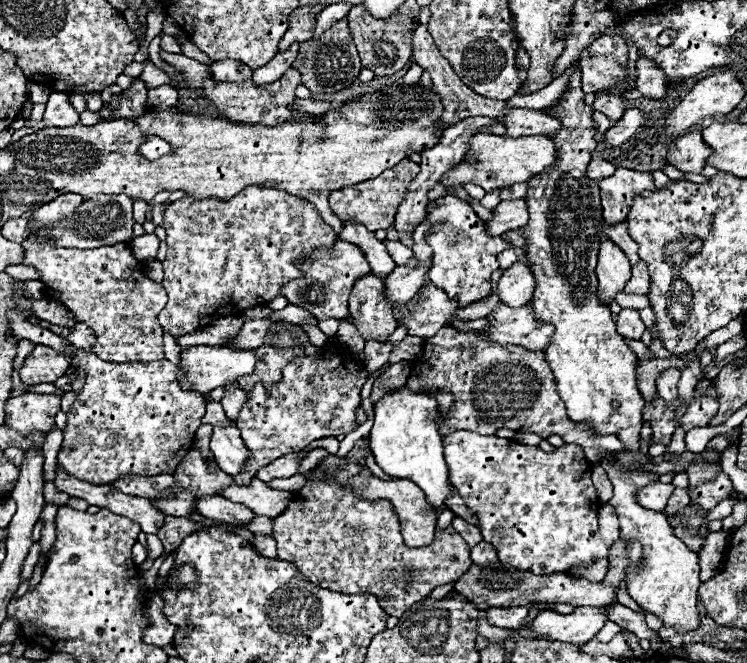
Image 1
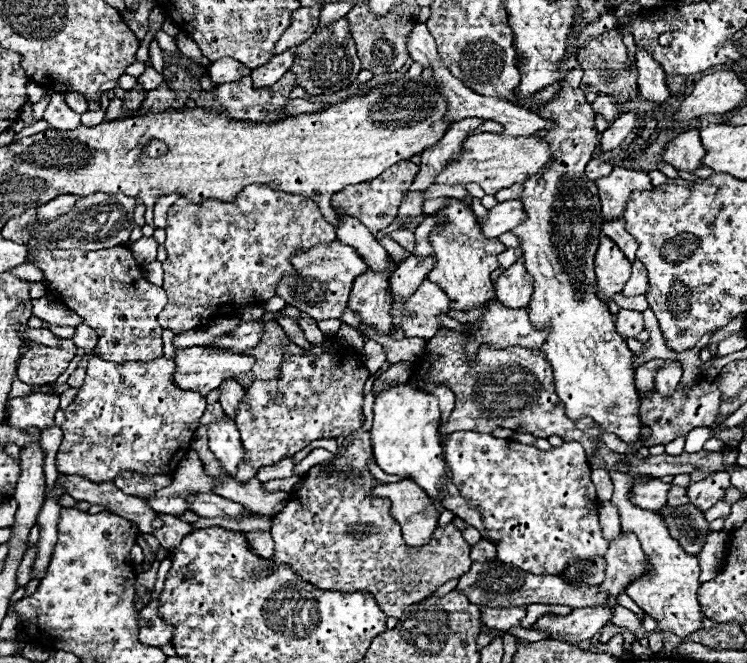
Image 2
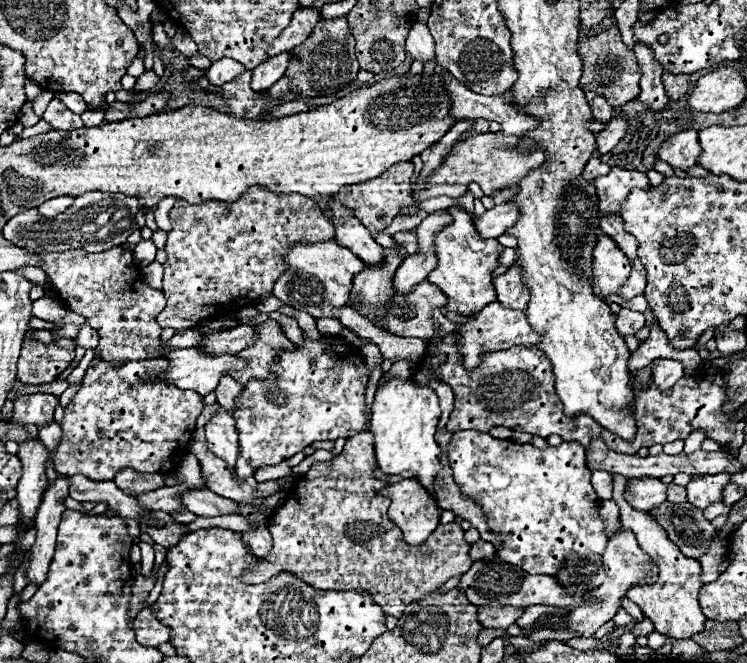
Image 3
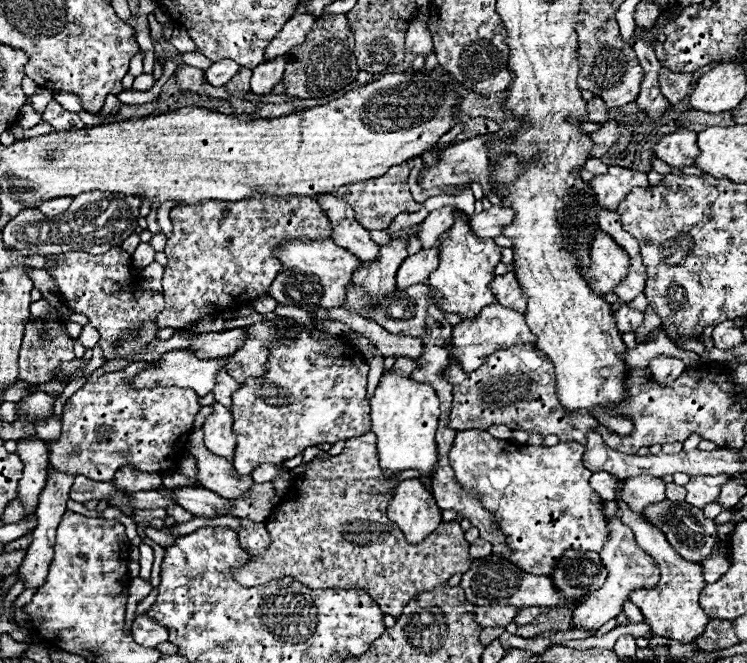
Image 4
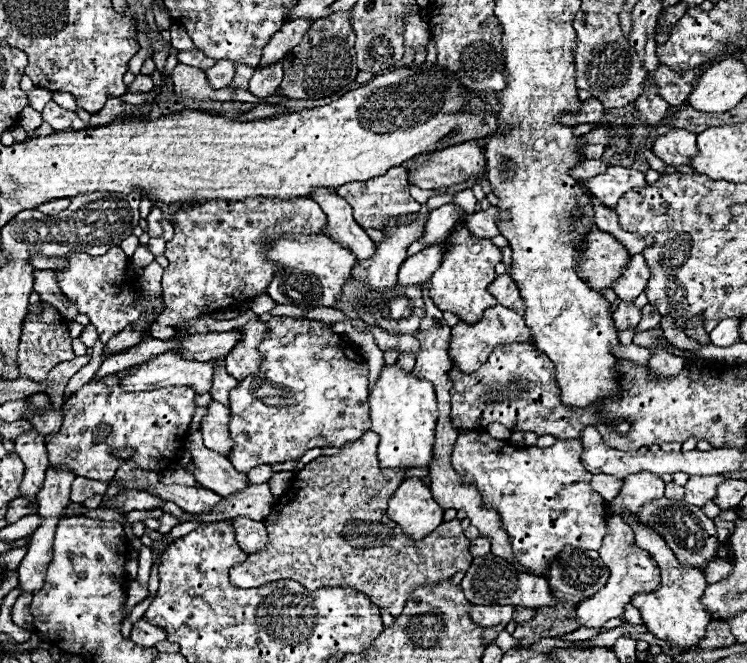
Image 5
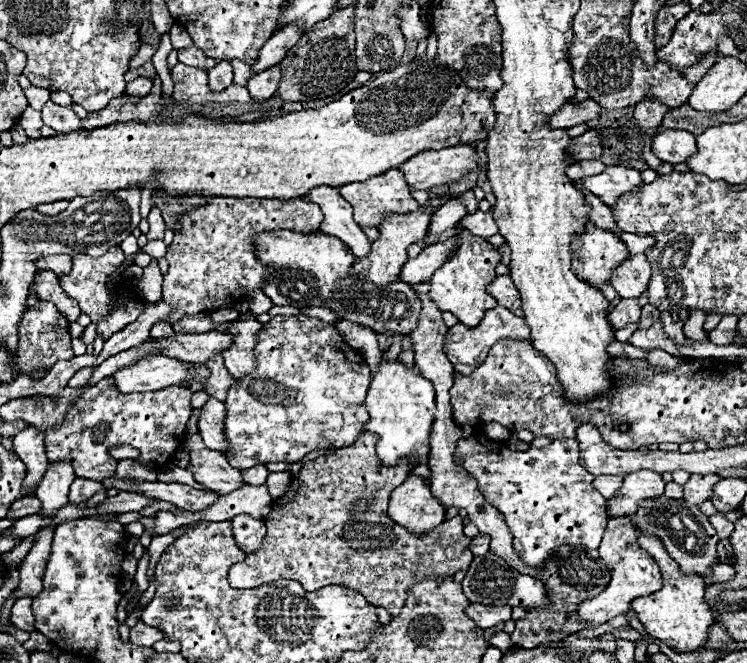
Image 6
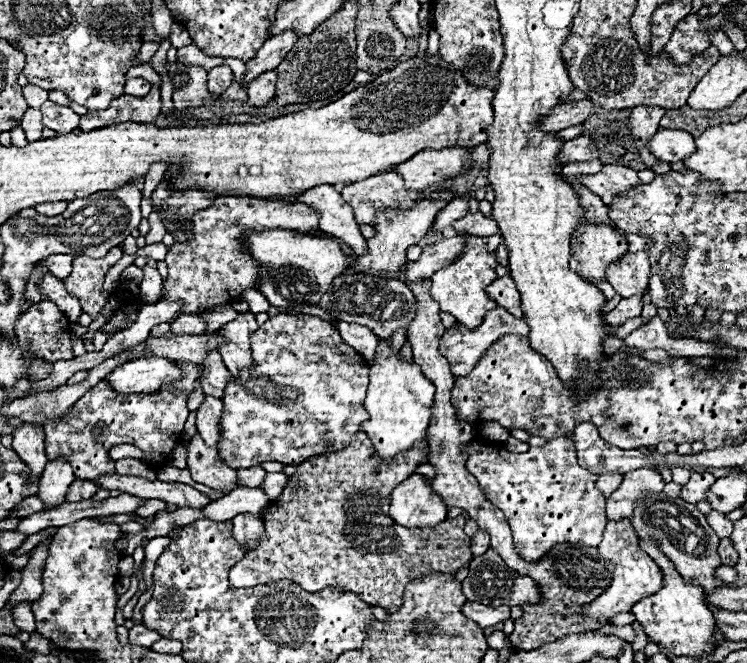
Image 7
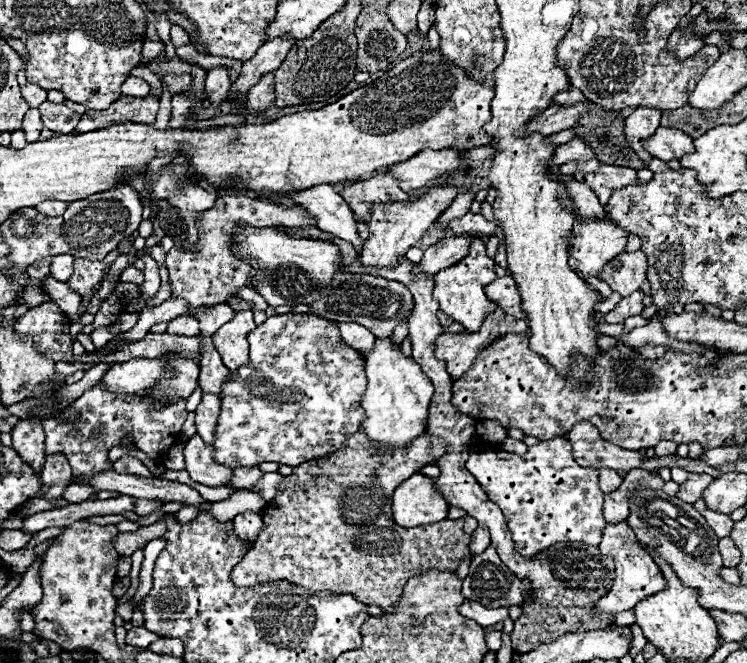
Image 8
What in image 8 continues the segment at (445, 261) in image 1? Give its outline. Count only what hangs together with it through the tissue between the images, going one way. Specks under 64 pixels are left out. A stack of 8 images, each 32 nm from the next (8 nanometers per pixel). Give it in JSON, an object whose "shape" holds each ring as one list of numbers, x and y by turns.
{"shape":[[472,238,470,250,462,260,458,260,456,264,448,266,446,270,440,270,434,274,434,290,432,290,434,300,438,300,440,310,444,314,452,316,468,332,478,332,484,318,496,310,496,304,490,302,484,294,484,288,496,278,494,266,496,266,496,262,486,254,486,244,482,242,482,238]]}

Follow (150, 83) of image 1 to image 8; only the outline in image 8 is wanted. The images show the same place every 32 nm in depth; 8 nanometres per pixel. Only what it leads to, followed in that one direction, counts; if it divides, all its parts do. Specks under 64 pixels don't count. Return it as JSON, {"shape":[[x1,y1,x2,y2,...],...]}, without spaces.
{"shape":[[128,78,122,84,122,96,148,96,150,84,142,78]]}

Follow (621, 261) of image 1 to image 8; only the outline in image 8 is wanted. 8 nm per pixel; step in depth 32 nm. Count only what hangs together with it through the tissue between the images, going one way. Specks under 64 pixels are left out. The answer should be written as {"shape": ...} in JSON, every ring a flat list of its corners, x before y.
{"shape":[[576,220,572,232,570,232,570,268,582,276,600,276,606,262,610,262,618,252,626,252,626,238,628,234,618,228,612,220]]}

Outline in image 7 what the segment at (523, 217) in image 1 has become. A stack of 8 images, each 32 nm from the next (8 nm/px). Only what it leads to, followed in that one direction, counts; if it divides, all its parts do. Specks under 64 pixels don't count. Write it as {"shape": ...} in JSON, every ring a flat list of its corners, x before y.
{"shape":[[476,212,476,214,466,214,464,218,456,220,452,224,452,228,462,234,462,232,470,232,472,236,492,236,492,234,498,234,498,226,496,222,490,218,490,216,484,216,482,212]]}

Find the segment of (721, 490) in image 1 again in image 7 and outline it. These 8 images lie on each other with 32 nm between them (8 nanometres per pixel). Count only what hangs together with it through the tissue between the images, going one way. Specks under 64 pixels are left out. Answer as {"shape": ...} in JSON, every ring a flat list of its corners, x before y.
{"shape":[[692,474,690,480,682,486,682,500,690,502,690,504,698,504,702,500,706,500,706,494,710,490,710,486,714,484,714,480,718,480,712,474]]}

